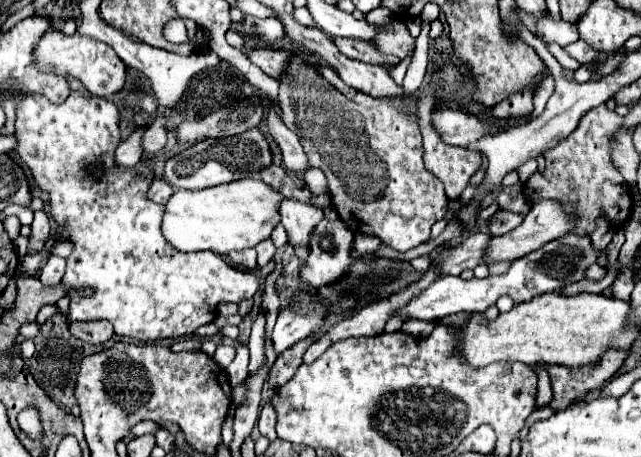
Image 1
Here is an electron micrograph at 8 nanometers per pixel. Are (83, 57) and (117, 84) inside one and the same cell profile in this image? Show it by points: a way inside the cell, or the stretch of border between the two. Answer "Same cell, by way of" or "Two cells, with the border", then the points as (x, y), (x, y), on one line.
Same cell, by way of (97, 64), (117, 75)

